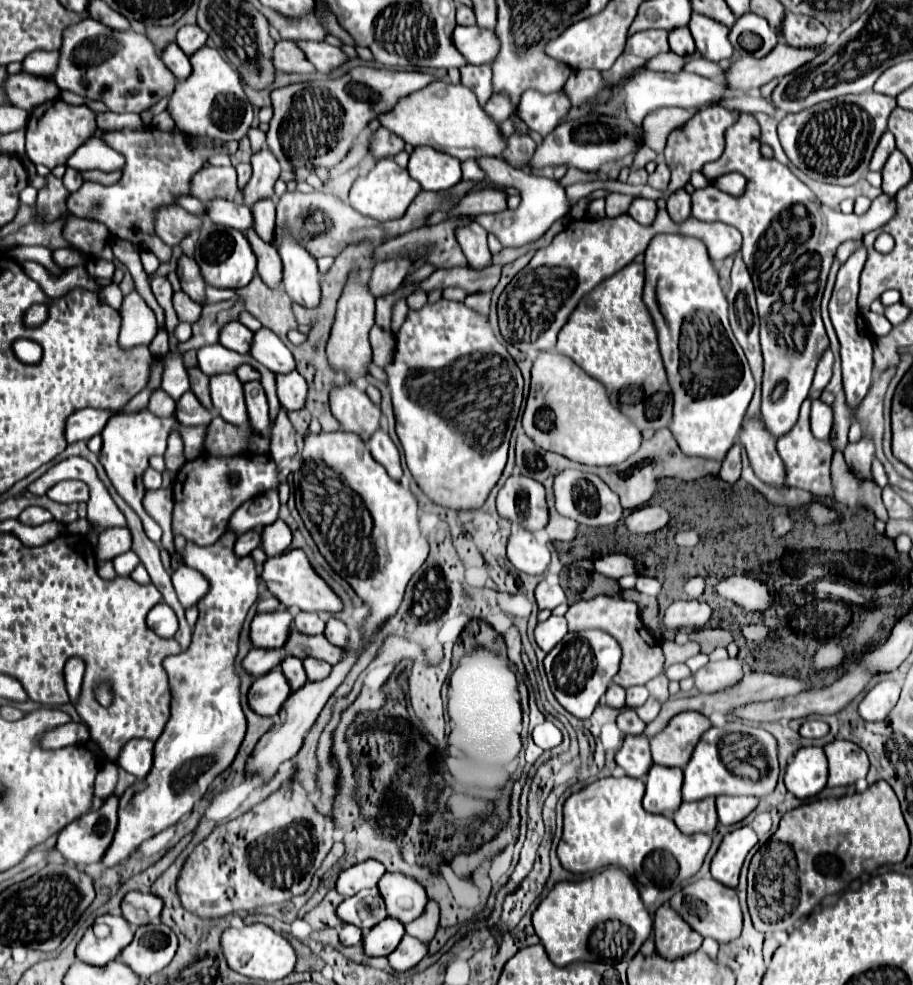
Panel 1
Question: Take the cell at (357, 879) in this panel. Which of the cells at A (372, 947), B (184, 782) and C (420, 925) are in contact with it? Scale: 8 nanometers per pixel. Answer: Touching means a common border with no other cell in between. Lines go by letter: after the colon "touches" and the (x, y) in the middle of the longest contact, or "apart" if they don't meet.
A: apart
B: apart
C: apart

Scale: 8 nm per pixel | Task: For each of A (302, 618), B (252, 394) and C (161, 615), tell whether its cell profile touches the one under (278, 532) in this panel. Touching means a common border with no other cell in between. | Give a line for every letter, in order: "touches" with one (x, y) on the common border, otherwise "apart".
A: apart
B: apart
C: apart

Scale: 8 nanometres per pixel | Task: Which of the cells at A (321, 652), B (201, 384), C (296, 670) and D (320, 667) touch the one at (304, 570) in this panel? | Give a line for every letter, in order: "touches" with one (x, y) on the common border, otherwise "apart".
A: apart
B: apart
C: apart
D: apart

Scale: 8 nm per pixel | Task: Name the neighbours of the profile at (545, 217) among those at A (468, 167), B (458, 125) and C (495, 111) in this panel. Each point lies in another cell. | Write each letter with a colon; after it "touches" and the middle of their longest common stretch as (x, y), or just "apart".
A: touches (481, 168)
B: touches (489, 156)
C: apart

